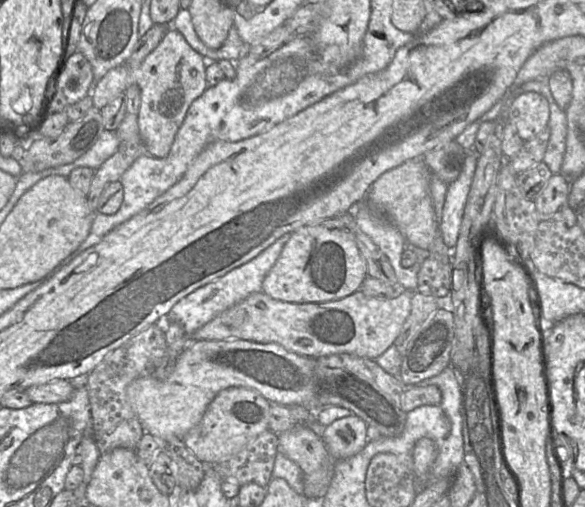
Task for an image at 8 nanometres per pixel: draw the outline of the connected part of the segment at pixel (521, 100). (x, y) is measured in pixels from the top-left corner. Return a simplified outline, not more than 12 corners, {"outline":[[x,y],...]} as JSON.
{"outline":[[534,91],[517,93],[506,121],[524,142],[548,126],[548,100]]}

